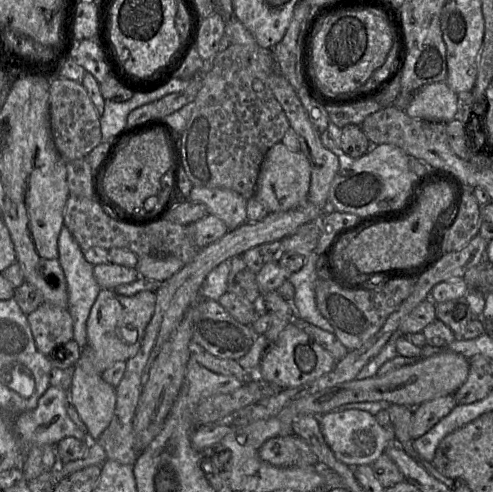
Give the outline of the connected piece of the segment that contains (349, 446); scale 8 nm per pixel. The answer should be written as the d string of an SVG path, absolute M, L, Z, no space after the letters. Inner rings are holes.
M330 411L319 416L318 421L322 435L335 458L350 467L371 465L392 444L389 429L379 425L374 415L367 411Z

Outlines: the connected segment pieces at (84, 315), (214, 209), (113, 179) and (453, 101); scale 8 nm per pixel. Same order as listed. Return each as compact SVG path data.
M65 225L58 237L58 259L67 282L68 310L73 319L73 340L82 349L87 345L88 316L102 288L94 277L94 266L85 259L82 249Z
M193 186L186 199L205 204L208 213L221 219L229 231L235 230L247 221L247 199L233 190Z
M156 128L129 138L118 150L107 169L102 186L105 194L122 209L135 216L157 212L163 202L156 199L161 177L174 165L175 153L166 133Z
M446 82L425 85L413 94L405 112L412 118L447 124L456 118L457 94Z

